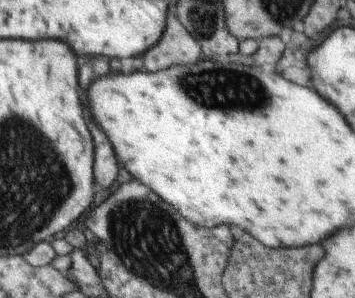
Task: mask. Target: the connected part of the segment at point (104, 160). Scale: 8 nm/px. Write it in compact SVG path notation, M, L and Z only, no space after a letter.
M91 119L91 135L94 136L95 144L95 161L94 161L94 177L95 185L99 185L101 189L106 191L107 187L115 181L117 177L117 159L115 153L107 141L107 137L103 135L103 131L95 125L95 121Z

